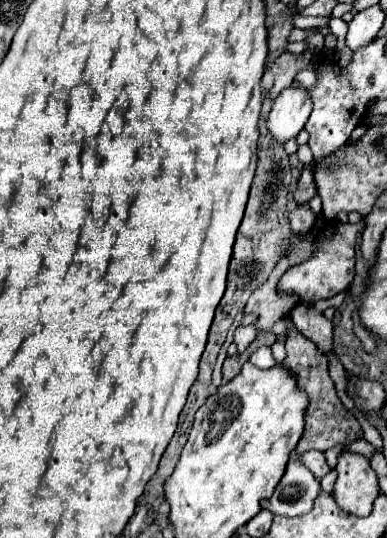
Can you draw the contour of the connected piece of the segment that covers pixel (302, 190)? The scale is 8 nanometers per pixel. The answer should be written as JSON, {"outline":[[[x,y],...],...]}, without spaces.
{"outline":[[[305,166],[301,170],[301,178],[297,182],[297,190],[293,192],[293,196],[297,204],[303,204],[303,202],[309,202],[315,194],[317,194],[317,188],[315,188],[315,178],[313,178],[313,166]]]}

